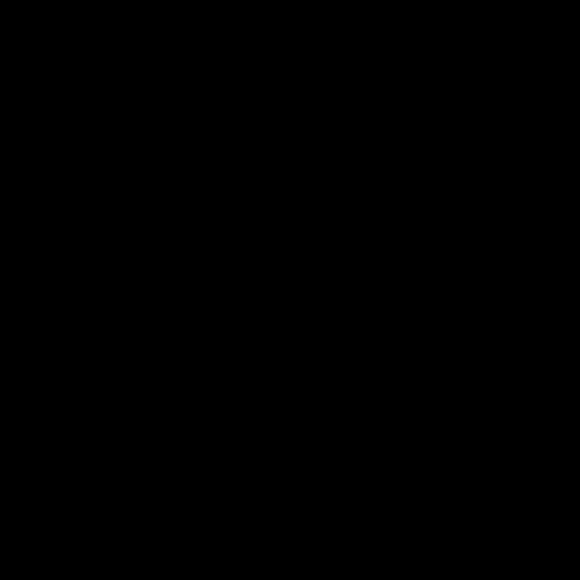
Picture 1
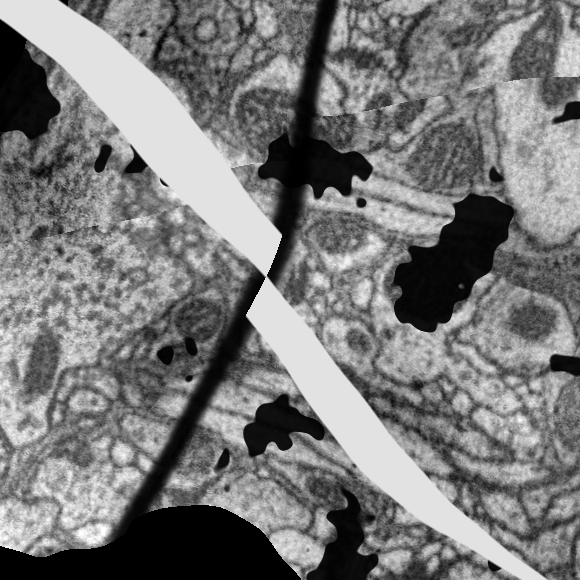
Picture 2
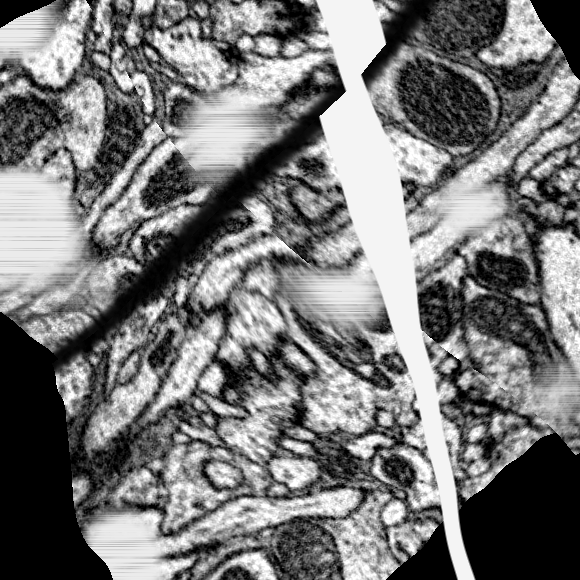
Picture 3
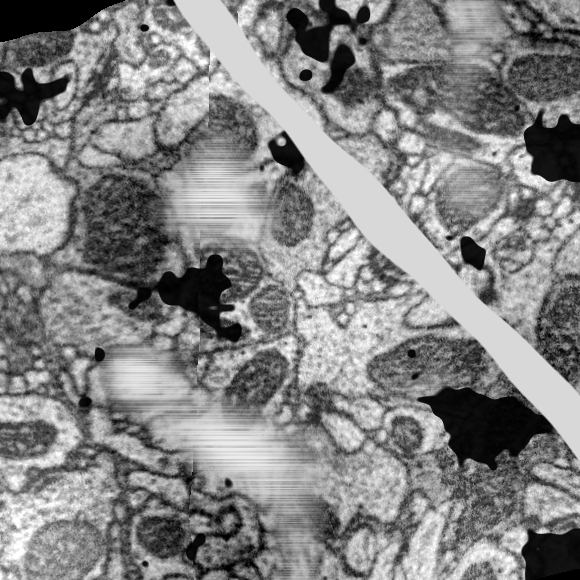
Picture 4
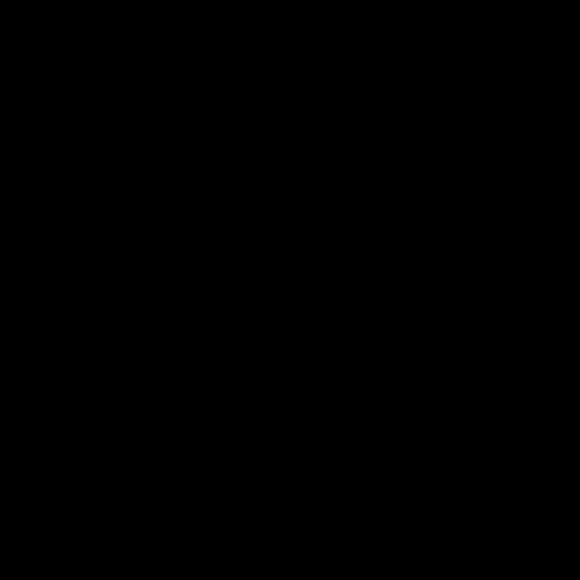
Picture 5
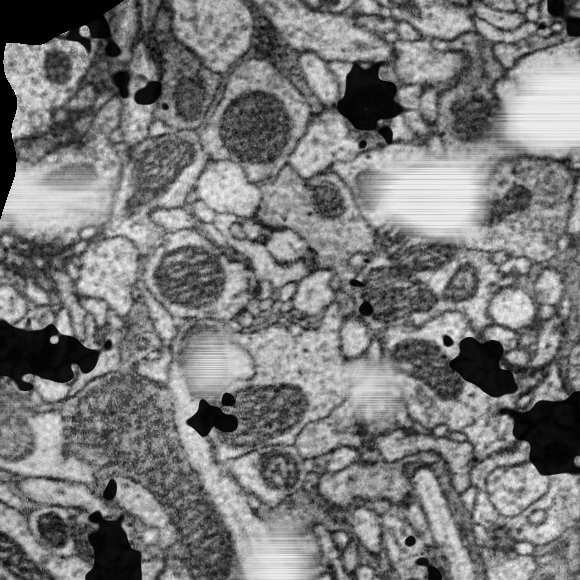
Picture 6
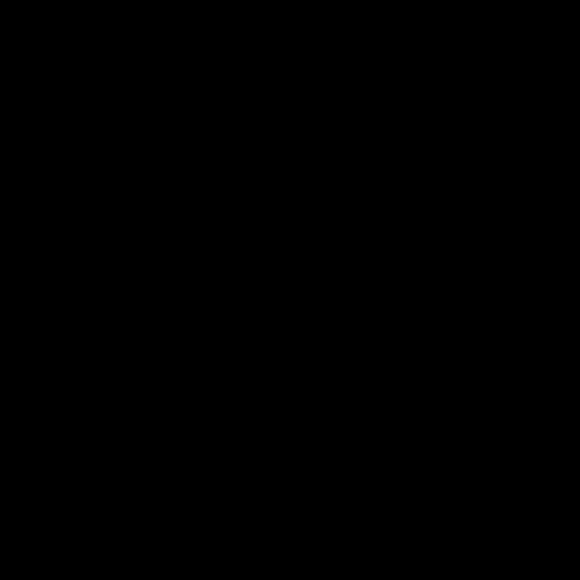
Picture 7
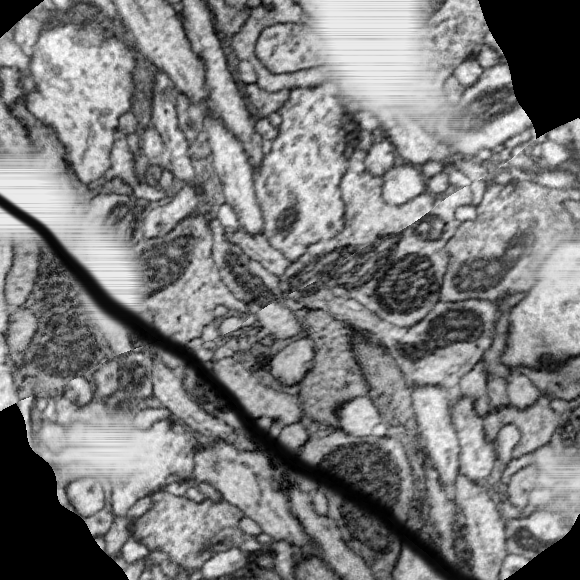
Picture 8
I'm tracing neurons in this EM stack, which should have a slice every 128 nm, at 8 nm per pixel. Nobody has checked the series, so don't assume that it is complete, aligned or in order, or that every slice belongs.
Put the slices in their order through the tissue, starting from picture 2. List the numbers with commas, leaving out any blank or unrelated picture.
2, 3, 8, 6, 4

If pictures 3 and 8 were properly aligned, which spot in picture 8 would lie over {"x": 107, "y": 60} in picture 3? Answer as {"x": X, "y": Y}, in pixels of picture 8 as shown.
{"x": 67, "y": 393}

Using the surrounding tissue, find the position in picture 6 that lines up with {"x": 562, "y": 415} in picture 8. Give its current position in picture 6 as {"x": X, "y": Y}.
{"x": 431, "y": 43}

